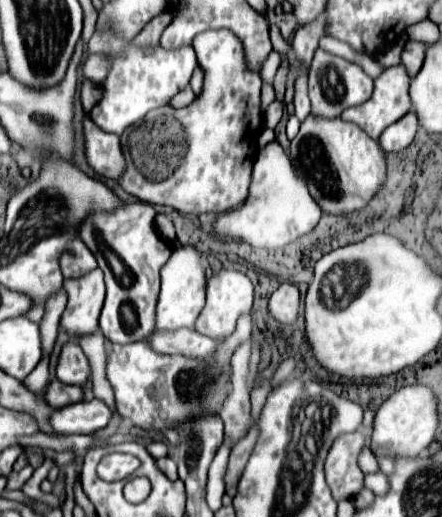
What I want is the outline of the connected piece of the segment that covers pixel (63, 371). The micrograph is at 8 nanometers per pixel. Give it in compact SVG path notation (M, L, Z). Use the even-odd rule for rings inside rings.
M66 343L62 347L56 365L56 377L66 385L84 385L90 379L90 365L80 345Z

